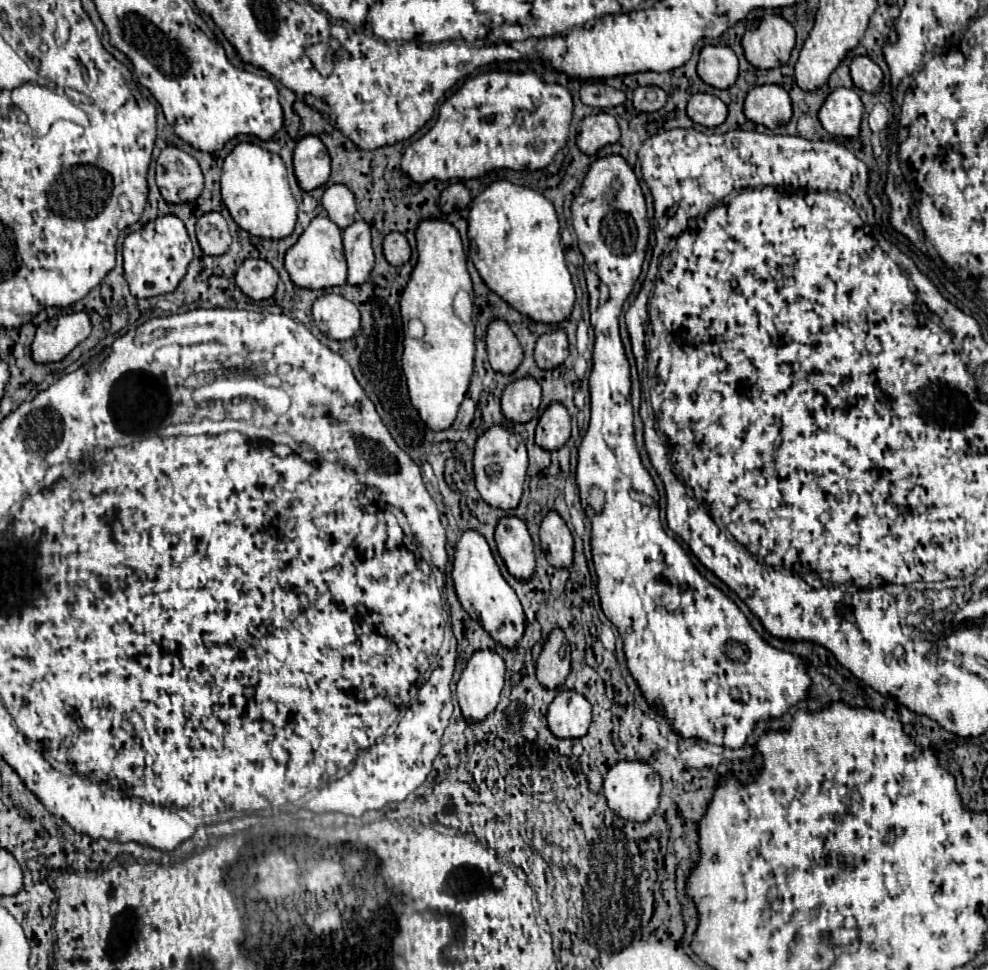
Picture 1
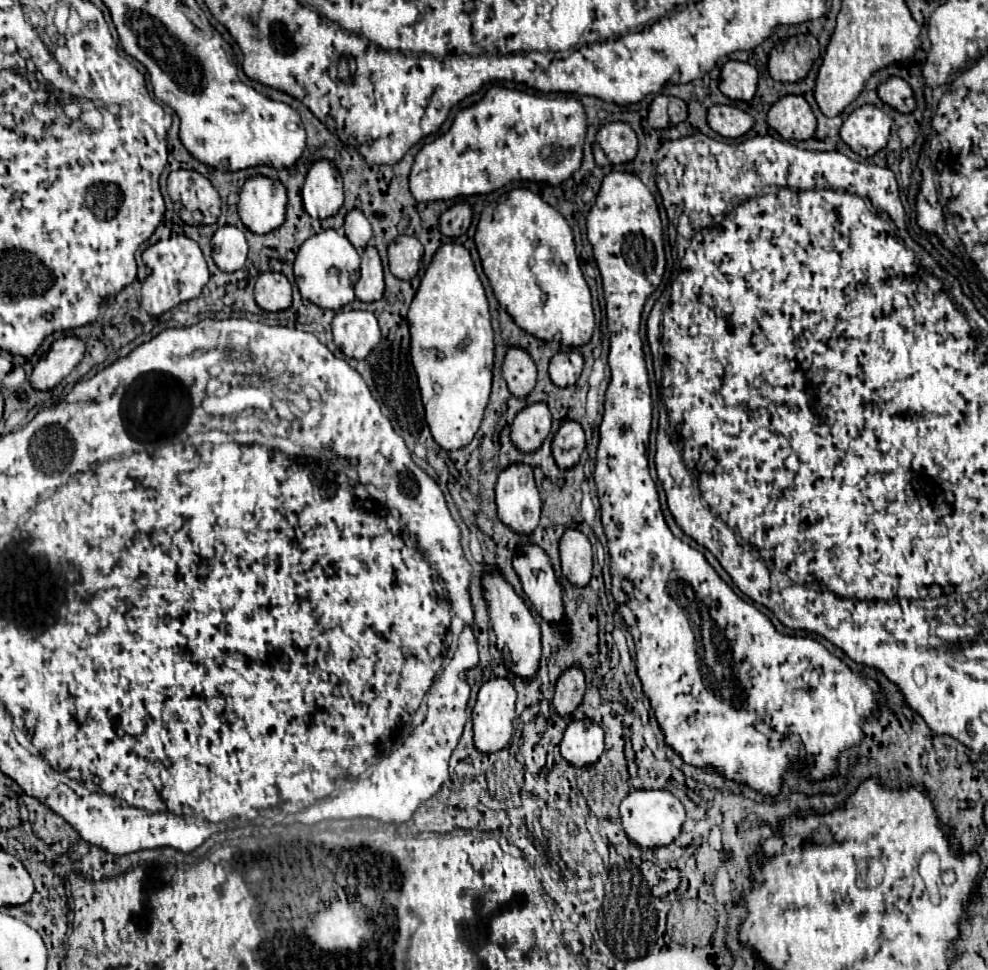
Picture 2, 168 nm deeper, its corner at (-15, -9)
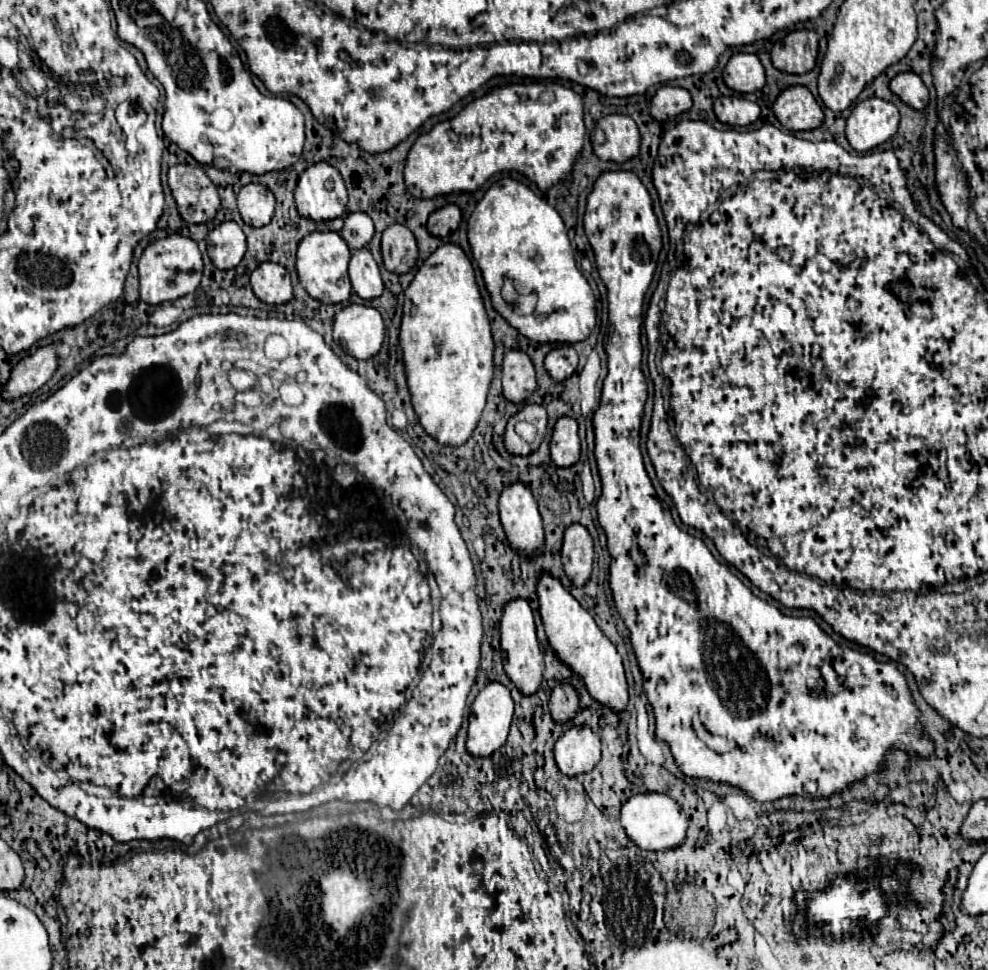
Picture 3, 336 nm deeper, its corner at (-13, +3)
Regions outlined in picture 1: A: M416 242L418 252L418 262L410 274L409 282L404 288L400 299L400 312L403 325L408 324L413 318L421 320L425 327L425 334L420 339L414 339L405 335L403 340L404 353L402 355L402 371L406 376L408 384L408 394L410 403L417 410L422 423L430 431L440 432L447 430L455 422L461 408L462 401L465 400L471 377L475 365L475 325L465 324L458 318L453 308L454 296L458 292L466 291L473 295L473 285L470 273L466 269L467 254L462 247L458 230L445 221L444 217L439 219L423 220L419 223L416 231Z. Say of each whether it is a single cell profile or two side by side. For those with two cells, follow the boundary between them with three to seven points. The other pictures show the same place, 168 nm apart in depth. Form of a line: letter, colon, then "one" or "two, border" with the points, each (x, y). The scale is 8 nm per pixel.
A: one

